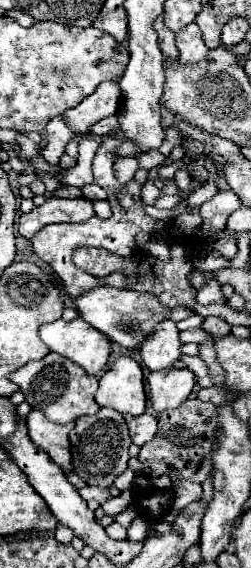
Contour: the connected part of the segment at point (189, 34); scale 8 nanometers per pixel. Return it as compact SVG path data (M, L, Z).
M189 24L187 28L181 28L179 32L175 32L175 42L181 52L179 62L195 64L195 62L203 60L203 56L207 56L207 52L209 52L209 48L203 44L197 24Z

